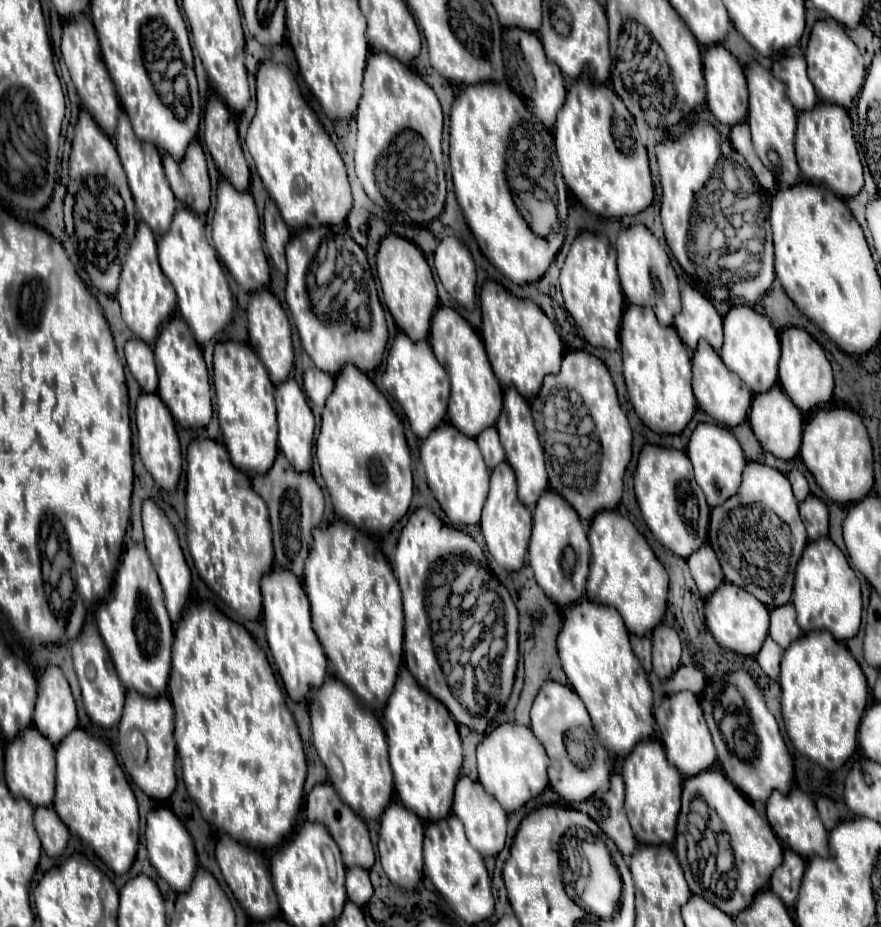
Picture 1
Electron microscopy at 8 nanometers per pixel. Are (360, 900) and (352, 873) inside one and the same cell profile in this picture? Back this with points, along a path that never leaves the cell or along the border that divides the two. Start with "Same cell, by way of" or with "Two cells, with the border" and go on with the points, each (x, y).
Same cell, by way of (361, 886)

